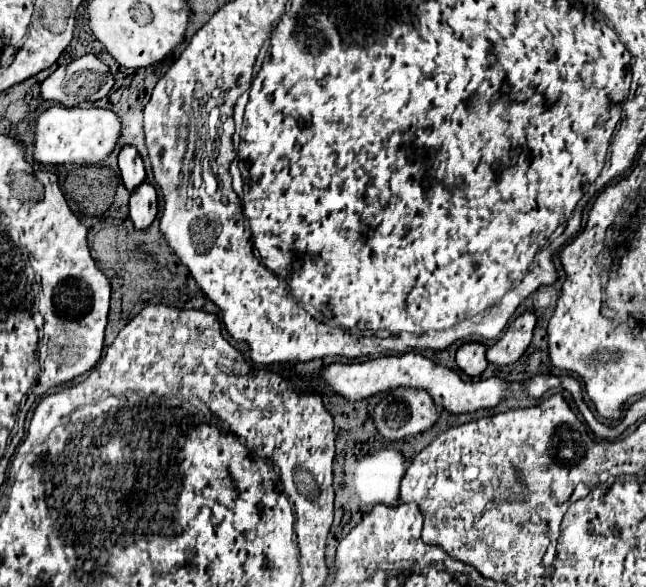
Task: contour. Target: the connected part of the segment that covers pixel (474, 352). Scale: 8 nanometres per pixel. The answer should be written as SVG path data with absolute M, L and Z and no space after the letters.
M465 343L463 347L459 347L459 351L455 355L455 363L469 377L481 375L483 369L487 367L485 347L481 343Z

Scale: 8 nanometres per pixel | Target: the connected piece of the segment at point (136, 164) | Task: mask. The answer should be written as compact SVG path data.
M131 145L121 147L117 161L119 161L119 171L121 171L123 185L125 185L129 191L131 191L131 189L135 189L135 187L145 179L143 159L139 157L137 149L135 149L135 147L131 147Z

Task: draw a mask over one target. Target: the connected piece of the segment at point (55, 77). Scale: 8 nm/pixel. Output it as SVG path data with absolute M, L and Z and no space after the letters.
M83 55L67 65L59 65L41 85L41 97L47 101L57 101L65 107L73 107L73 105L81 105L85 101L99 101L103 99L111 87L115 83L115 77L111 75L109 67L99 61L95 55Z

